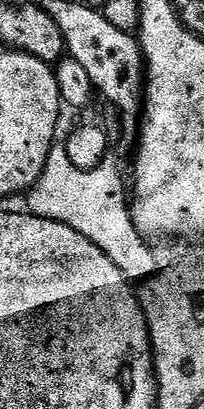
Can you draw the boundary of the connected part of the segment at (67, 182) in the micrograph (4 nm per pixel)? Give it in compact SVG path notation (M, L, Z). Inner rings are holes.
M108 153L102 164L93 170L81 170L76 178L51 178L45 176L32 185L27 191L27 213L54 220L58 224L66 224L66 228L74 228L74 232L82 232L90 244L102 248L112 263L128 277L133 284L143 284L153 278L161 269L162 262L156 259L151 250L149 239L138 232L132 219L130 194L126 189L126 178L120 171L120 162L115 153Z

